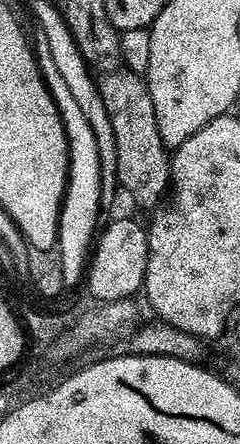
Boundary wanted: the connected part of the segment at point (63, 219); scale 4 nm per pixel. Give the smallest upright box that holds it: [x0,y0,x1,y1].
[28,27,102,263]

